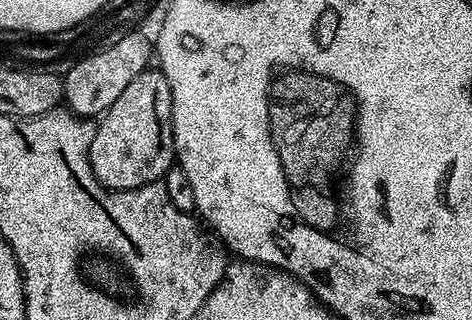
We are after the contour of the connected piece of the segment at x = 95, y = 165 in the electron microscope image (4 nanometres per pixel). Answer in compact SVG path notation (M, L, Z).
M147 69L97 120L96 137L92 137L90 146L90 168L109 191L123 191L159 182L175 163L170 86L161 70Z

